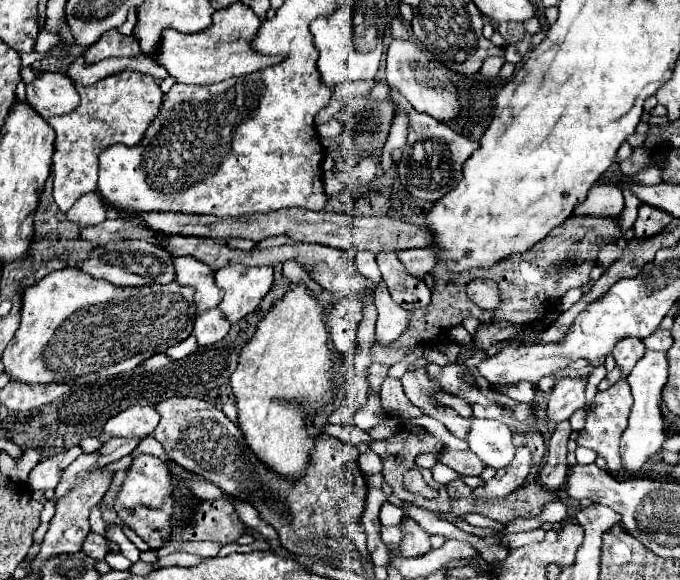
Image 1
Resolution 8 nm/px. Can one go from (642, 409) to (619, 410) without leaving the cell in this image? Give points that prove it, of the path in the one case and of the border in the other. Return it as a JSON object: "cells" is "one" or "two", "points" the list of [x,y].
{"cells":"two","points":[[620,471],[622,469],[620,439],[629,425],[629,416],[634,404],[631,386],[629,386],[627,379]]}

